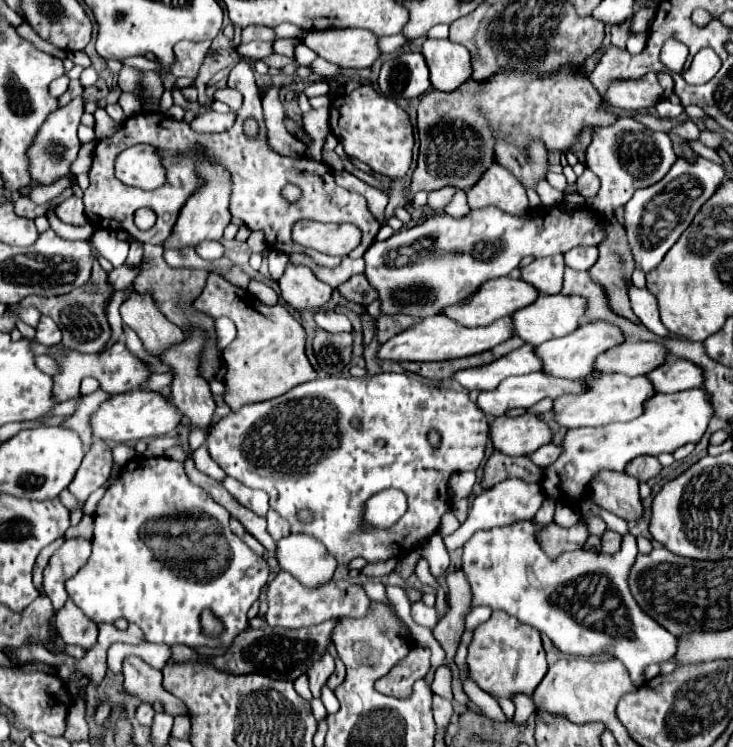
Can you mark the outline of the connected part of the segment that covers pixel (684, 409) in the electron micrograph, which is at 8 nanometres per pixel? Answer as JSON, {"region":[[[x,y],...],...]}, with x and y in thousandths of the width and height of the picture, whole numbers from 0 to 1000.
{"region":[[[962,521],[924,523],[915,529],[894,529],[880,539],[880,553],[861,566],[831,566],[823,572],[776,574],[768,588],[768,609],[744,625],[741,655],[749,665],[790,671],[801,663],[804,644],[820,631],[853,631],[853,622],[872,609],[918,606],[935,593],[951,593],[965,577],[967,561],[975,556],[970,529]]]}

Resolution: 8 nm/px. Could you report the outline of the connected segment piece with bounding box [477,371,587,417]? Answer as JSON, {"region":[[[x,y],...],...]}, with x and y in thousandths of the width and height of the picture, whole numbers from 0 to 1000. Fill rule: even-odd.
{"region":[[[735,497],[735,499],[711,502],[711,505],[694,505],[694,507],[689,507],[675,523],[656,523],[656,526],[653,526],[653,534],[651,534],[651,542],[653,542],[653,548],[656,548],[662,556],[681,558],[681,556],[686,556],[689,550],[694,550],[694,548],[700,548],[700,545],[722,548],[722,545],[727,545],[730,539],[735,539],[738,534],[744,534],[744,531],[760,534],[760,531],[765,531],[765,529],[790,529],[790,523],[801,523],[798,507],[784,507],[784,510],[760,507],[760,505],[752,505],[752,502],[744,502],[741,497]]]}

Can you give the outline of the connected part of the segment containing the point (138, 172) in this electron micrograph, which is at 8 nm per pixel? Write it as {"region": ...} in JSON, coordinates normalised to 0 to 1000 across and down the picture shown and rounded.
{"region":[[[181,194],[171,199],[157,218],[157,234],[183,250],[209,254],[225,244],[220,210],[206,194]]]}

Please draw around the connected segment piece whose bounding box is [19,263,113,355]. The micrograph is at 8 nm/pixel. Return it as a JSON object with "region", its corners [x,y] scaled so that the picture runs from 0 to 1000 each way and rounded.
{"region":[[[130,352],[127,355],[127,365],[124,365],[124,373],[113,382],[113,384],[105,384],[102,390],[91,392],[91,395],[80,395],[80,398],[34,398],[26,411],[50,411],[59,422],[70,424],[83,446],[86,446],[86,456],[83,462],[97,467],[97,470],[105,470],[105,473],[113,473],[113,475],[121,475],[121,473],[132,473],[151,451],[151,438],[146,432],[146,424],[143,424],[143,403],[151,398],[151,384],[149,384],[149,376],[146,376],[146,365],[141,365],[138,355]]]}

